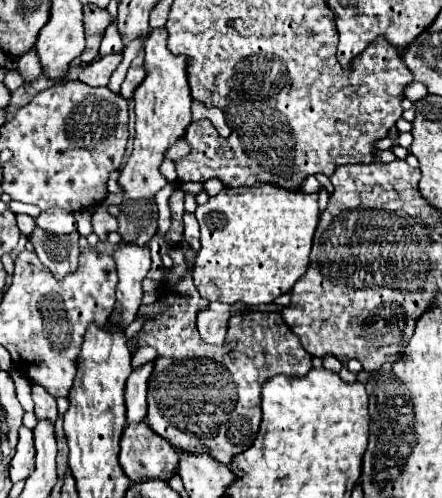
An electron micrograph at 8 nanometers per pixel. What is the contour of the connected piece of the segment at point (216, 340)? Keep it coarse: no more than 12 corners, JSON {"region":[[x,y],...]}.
{"region":[[209,304],[199,312],[197,328],[205,342],[223,344],[228,319],[245,310],[245,304]]}

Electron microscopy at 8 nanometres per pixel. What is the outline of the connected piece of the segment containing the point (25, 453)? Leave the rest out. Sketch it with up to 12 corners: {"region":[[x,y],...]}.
{"region":[[19,428],[17,452],[9,464],[11,482],[35,470],[33,430]]}

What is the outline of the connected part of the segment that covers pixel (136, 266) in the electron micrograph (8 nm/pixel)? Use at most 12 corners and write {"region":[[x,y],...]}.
{"region":[[121,242],[113,322],[129,326],[151,268],[149,246]]}

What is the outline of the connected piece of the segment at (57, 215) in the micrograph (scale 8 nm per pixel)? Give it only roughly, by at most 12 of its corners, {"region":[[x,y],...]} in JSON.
{"region":[[59,208],[35,218],[43,232],[69,234],[77,230],[71,212]]}

